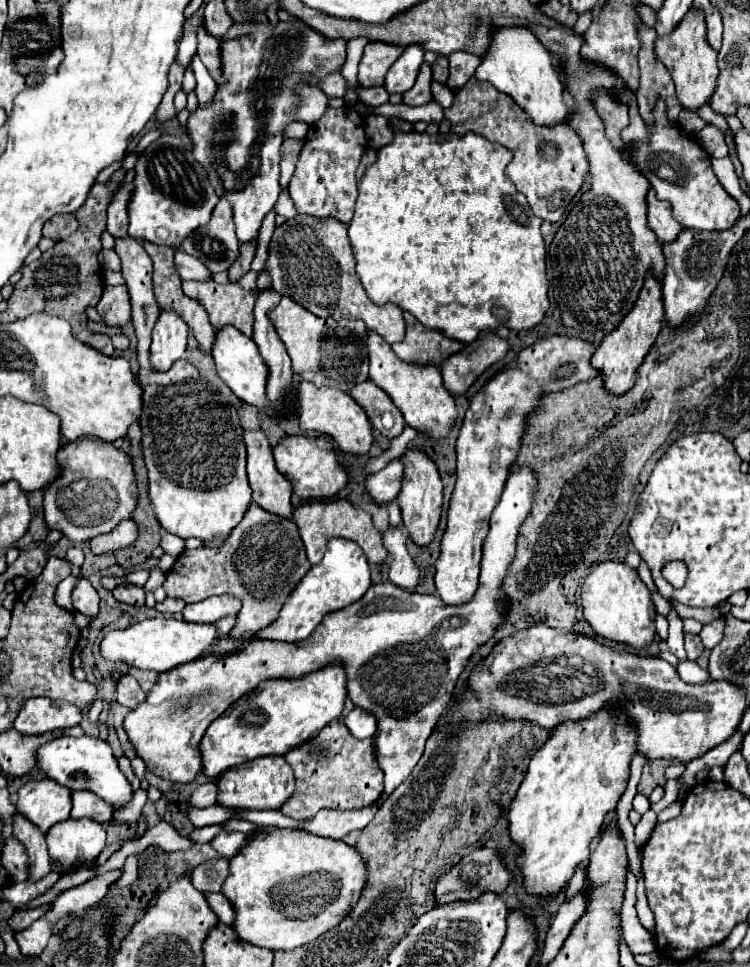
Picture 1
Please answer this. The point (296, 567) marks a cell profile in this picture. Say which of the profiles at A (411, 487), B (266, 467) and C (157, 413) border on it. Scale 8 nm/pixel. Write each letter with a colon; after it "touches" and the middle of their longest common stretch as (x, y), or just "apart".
A: apart
B: touches (271, 511)
C: touches (231, 531)

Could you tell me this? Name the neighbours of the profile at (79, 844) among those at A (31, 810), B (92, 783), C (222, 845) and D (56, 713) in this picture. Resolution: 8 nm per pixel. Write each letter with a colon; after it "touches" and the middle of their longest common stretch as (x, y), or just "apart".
A: touches (56, 824)
B: apart
C: apart
D: apart

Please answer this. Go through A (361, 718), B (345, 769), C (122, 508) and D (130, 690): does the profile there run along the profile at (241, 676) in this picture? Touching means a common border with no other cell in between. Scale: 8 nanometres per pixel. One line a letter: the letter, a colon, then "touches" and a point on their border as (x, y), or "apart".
A: touches (373, 714)
B: touches (378, 764)
C: apart
D: touches (142, 702)

